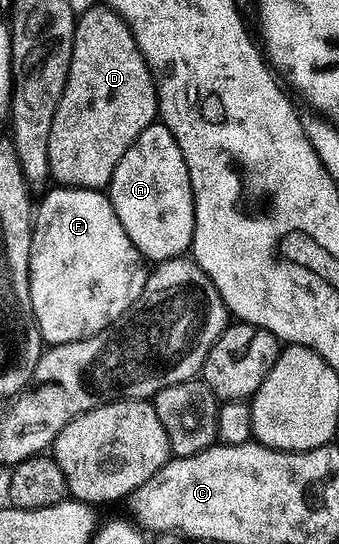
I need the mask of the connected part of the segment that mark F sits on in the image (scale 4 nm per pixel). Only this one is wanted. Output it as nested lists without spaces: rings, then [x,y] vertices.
[[[52,186],[35,209],[32,234],[28,285],[32,313],[36,316],[36,326],[45,345],[69,344],[98,335],[117,323],[138,294],[142,294],[149,274],[146,261],[134,242],[130,242],[130,234],[122,230],[122,222],[118,222],[118,214],[114,214],[112,201],[103,191]]]

